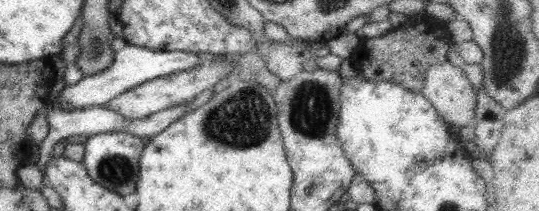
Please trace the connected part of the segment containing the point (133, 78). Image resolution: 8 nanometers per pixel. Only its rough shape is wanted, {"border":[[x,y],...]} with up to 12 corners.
{"border":[[125,43],[107,69],[51,104],[103,106],[141,82],[193,67],[194,53]]}

